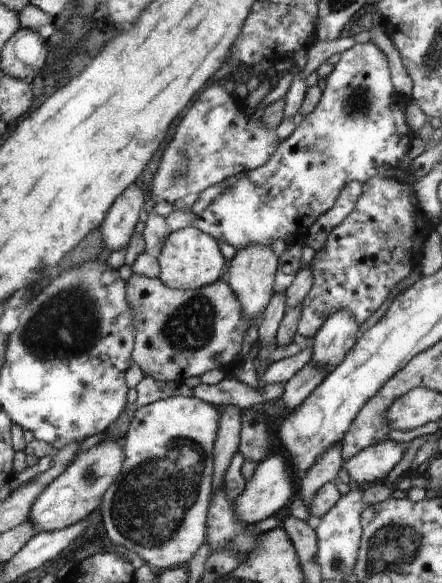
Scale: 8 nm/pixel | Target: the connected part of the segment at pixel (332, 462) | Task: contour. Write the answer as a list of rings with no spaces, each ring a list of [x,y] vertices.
[[[337,443],[330,448],[324,456],[320,458],[309,469],[304,479],[300,481],[299,491],[297,494],[304,502],[304,506],[308,508],[310,514],[310,506],[316,493],[326,483],[334,482],[337,479],[337,474],[343,466],[343,458],[341,457],[341,443]]]

